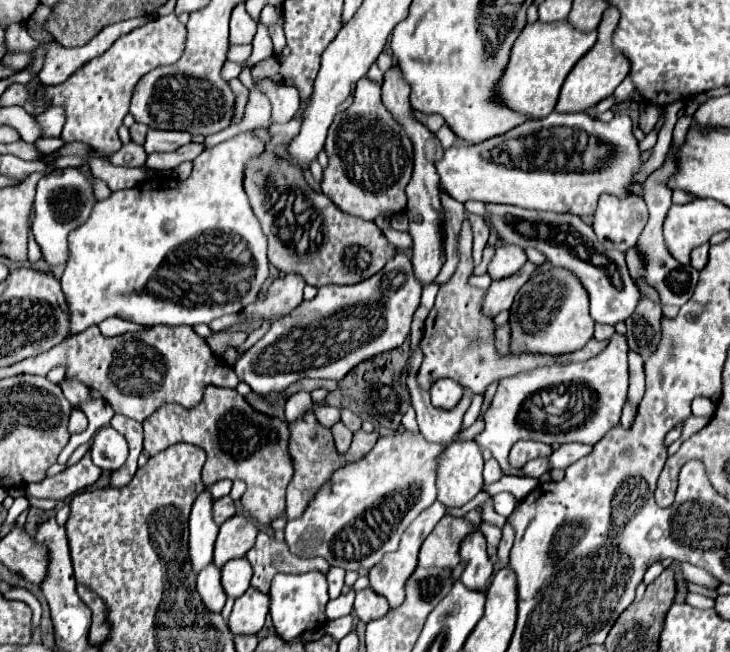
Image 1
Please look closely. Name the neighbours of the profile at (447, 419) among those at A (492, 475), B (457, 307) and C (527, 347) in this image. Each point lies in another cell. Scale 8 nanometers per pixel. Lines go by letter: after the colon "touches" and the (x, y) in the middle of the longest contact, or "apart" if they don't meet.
A: apart
B: touches (418, 370)
C: apart

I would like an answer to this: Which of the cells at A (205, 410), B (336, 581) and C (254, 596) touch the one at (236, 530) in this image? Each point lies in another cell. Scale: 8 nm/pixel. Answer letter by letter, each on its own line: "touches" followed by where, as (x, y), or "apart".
A: touches (249, 517)
B: apart
C: apart

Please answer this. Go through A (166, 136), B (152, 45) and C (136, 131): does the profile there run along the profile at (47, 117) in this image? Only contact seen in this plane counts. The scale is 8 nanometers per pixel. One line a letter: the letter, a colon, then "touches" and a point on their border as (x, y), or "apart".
A: apart
B: touches (64, 116)
C: apart

